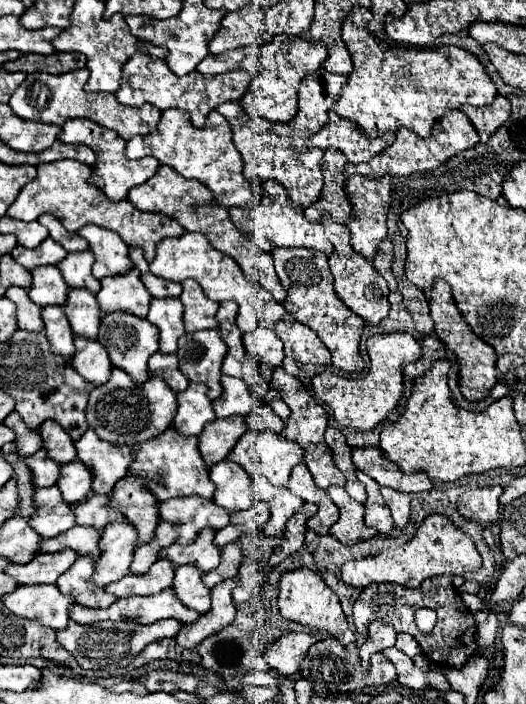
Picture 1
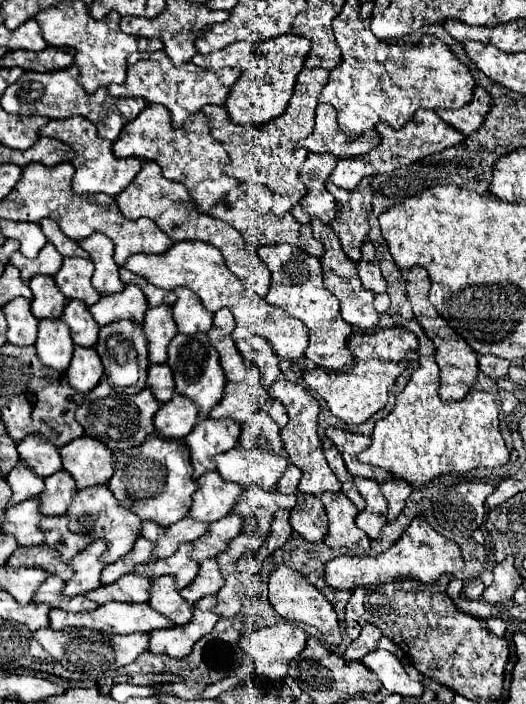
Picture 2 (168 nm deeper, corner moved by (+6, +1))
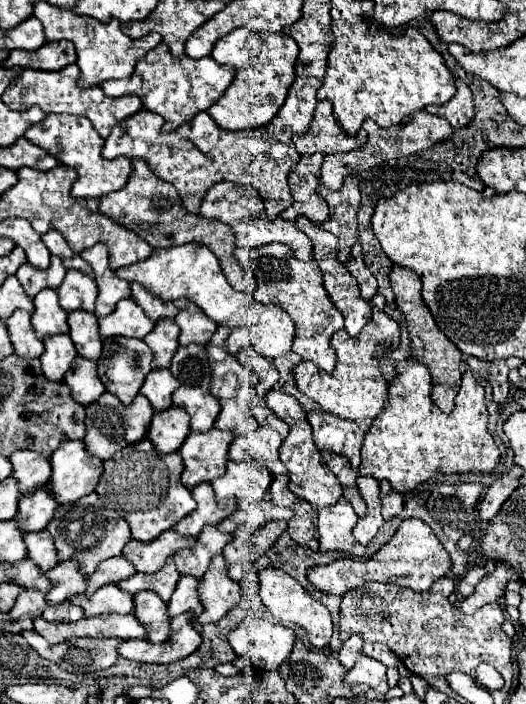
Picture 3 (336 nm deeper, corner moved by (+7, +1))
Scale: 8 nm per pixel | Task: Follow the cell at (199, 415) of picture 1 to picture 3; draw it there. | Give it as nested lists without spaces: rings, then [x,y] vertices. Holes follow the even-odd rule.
[[[170,406],[162,412],[156,412],[148,428],[148,438],[162,454],[176,452],[188,434],[190,434],[190,416],[186,414],[186,410],[178,406]]]

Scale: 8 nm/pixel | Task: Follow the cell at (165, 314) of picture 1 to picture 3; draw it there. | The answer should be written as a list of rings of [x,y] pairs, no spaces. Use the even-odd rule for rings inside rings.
[[[158,320],[152,332],[144,338],[144,342],[154,352],[154,360],[152,360],[154,370],[170,366],[170,360],[178,348],[178,334],[180,334],[180,328],[176,326],[174,320]]]

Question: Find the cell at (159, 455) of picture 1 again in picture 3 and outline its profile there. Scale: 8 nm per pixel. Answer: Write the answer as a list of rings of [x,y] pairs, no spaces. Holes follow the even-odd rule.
[[[144,438],[138,444],[118,450],[110,460],[104,460],[104,474],[96,486],[106,508],[116,510],[128,520],[132,528],[132,538],[140,542],[150,542],[162,532],[174,528],[178,520],[196,508],[192,492],[180,482],[184,462],[180,452],[162,454],[154,444]]]

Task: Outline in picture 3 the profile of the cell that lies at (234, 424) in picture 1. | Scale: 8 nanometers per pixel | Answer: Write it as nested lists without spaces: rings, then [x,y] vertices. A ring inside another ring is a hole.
[[[210,428],[206,432],[192,432],[180,448],[180,454],[184,458],[182,484],[192,490],[192,486],[212,482],[214,478],[222,476],[232,440],[232,432],[222,432],[218,428]]]

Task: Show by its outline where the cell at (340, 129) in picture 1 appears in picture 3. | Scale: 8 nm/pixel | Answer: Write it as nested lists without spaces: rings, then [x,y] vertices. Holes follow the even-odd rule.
[[[320,100],[310,124],[310,132],[300,138],[296,144],[300,154],[332,154],[332,152],[350,152],[366,144],[366,132],[360,130],[356,136],[348,136],[334,120],[330,100]]]

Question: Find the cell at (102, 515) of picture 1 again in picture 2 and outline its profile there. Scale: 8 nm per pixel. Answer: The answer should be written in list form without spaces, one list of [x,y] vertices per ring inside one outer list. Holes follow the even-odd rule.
[[[45,516],[39,522],[39,528],[45,532],[47,548],[55,550],[59,560],[69,562],[75,554],[79,554],[89,542],[91,536],[87,534],[73,534],[67,530],[67,516]]]

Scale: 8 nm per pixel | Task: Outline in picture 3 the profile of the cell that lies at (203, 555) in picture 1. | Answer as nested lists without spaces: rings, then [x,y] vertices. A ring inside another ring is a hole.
[[[170,556],[170,560],[166,560],[166,564],[158,572],[154,572],[154,574],[138,572],[138,574],[122,580],[118,586],[126,592],[132,592],[132,594],[136,594],[140,590],[154,590],[154,592],[158,592],[158,596],[164,602],[168,602],[174,588],[176,588],[178,578],[180,578],[180,572],[174,568],[174,560]]]

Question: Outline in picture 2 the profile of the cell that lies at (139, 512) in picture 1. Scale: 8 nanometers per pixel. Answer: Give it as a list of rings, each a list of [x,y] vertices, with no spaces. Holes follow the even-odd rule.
[[[95,486],[95,488],[85,488],[85,490],[77,492],[65,514],[69,516],[67,526],[69,526],[71,532],[77,532],[77,534],[81,532],[81,534],[95,536],[93,540],[103,540],[107,544],[107,550],[99,558],[103,564],[113,564],[123,554],[131,552],[135,540],[139,538],[139,528],[141,528],[139,516],[135,516],[129,508],[119,506],[107,486]],[[89,518],[93,520],[93,524],[89,524]]]

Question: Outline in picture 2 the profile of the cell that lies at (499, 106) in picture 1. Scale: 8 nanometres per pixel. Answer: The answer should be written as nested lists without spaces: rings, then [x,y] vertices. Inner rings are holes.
[[[477,84],[473,88],[473,98],[469,104],[465,104],[459,110],[435,110],[435,112],[463,136],[469,136],[471,132],[479,130],[479,124],[483,124],[487,110],[491,110],[491,96]]]

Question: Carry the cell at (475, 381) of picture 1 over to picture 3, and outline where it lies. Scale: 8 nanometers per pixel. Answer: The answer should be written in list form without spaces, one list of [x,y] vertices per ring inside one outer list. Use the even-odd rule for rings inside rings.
[[[394,266],[392,272],[390,272],[390,282],[392,282],[394,296],[396,296],[396,304],[408,320],[408,330],[410,330],[410,340],[412,340],[412,344],[410,344],[412,346],[412,358],[430,368],[432,378],[434,378],[432,400],[444,414],[450,414],[454,410],[454,398],[456,398],[458,388],[460,388],[460,378],[462,378],[462,370],[464,370],[464,356],[442,334],[442,330],[434,322],[430,310],[426,308],[426,304],[422,300],[422,294],[420,294],[420,290],[422,290],[420,276],[410,268]]]

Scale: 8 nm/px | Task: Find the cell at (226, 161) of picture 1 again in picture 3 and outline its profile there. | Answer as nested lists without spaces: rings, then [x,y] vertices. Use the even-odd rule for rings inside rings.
[[[140,110],[136,112],[134,116],[122,120],[120,124],[116,124],[110,132],[110,136],[106,138],[106,144],[104,144],[104,150],[102,150],[102,156],[108,158],[108,160],[114,160],[114,158],[120,158],[120,156],[128,156],[128,158],[142,158],[148,162],[150,170],[170,182],[178,194],[182,196],[184,200],[184,206],[188,212],[192,214],[198,214],[200,210],[200,204],[202,204],[202,198],[206,196],[206,192],[222,182],[226,178],[226,166],[220,164],[220,162],[214,162],[212,158],[208,158],[206,154],[202,154],[190,140],[188,140],[188,134],[190,134],[190,124],[182,124],[180,128],[172,130],[172,132],[164,132],[162,130],[164,126],[164,120],[162,116],[150,112],[150,110]]]

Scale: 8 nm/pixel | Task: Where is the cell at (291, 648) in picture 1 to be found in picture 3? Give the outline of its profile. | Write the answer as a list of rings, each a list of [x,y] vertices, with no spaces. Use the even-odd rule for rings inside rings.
[[[248,618],[228,634],[236,654],[250,660],[254,668],[278,670],[294,650],[296,632],[262,618]]]

